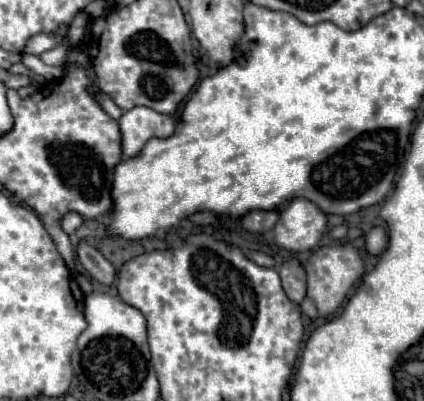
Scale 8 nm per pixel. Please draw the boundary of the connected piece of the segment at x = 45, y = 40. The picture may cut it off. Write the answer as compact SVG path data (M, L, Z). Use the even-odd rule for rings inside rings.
M61 26L57 34L37 34L33 36L27 46L25 46L25 52L29 54L43 54L45 50L51 50L51 46L55 46L55 42L59 42L59 38L63 38L63 34L67 34L67 28L69 26Z

